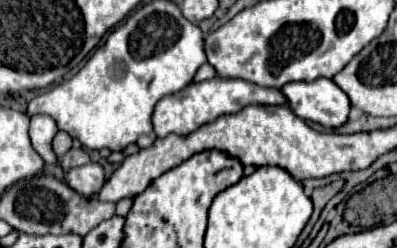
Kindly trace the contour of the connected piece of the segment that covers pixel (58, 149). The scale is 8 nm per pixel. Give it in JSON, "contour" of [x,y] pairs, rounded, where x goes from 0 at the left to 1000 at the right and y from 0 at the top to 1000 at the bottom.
{"contour":[[[144,532],[144,548],[134,556],[134,605],[139,605],[144,637],[169,621],[169,605],[179,605],[179,581],[184,581],[184,565],[169,532]]]}

